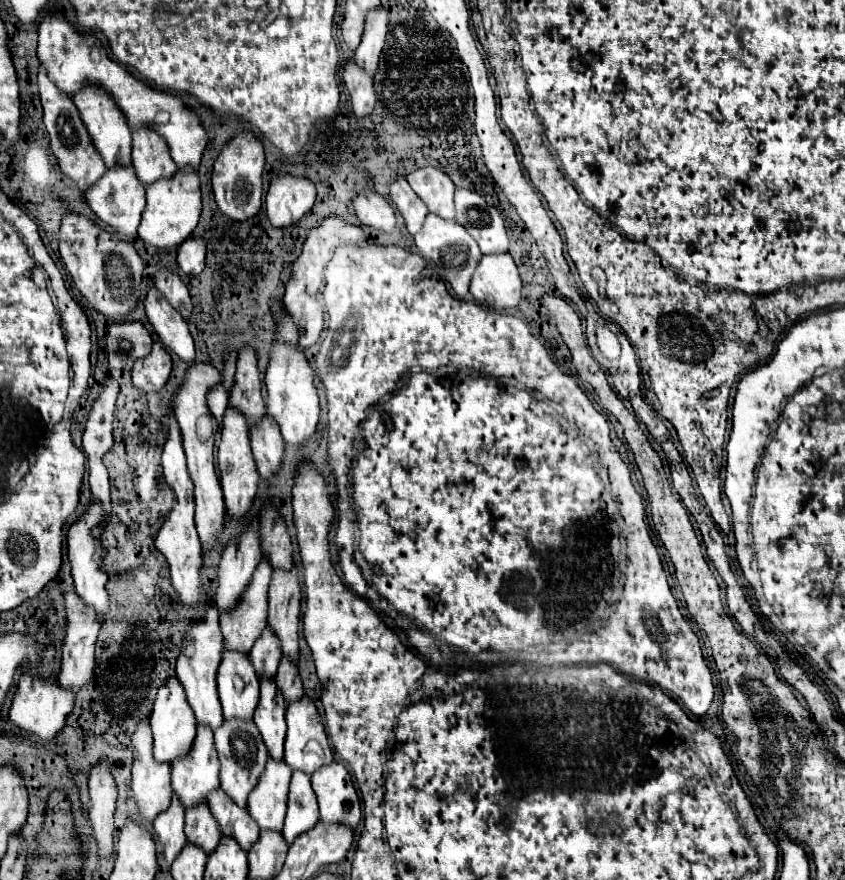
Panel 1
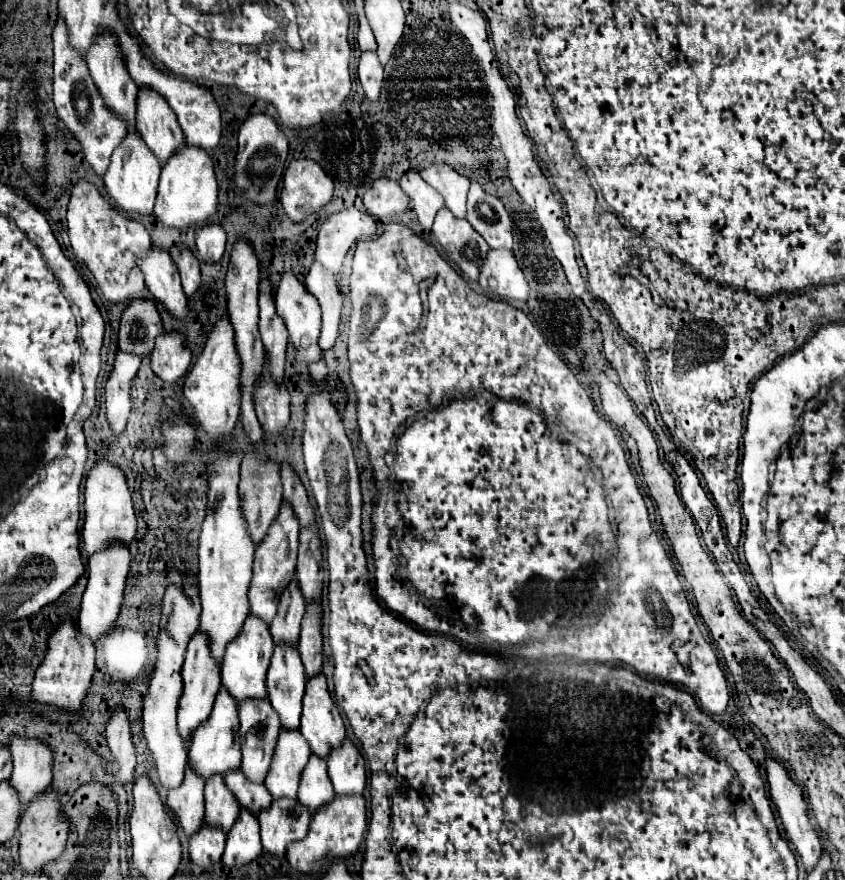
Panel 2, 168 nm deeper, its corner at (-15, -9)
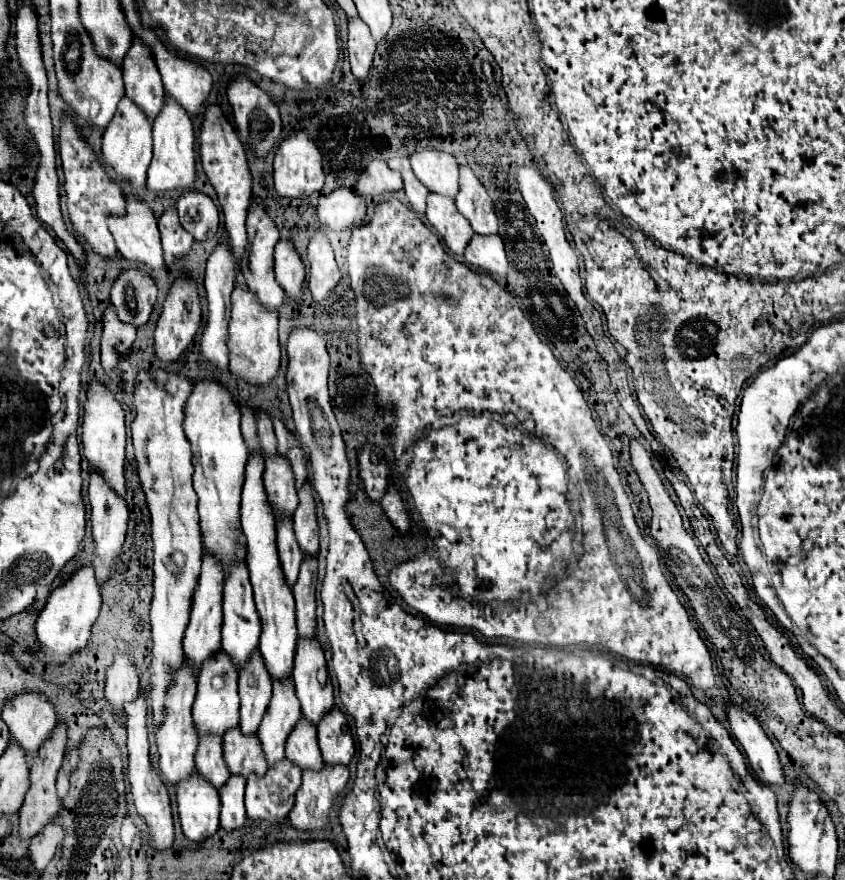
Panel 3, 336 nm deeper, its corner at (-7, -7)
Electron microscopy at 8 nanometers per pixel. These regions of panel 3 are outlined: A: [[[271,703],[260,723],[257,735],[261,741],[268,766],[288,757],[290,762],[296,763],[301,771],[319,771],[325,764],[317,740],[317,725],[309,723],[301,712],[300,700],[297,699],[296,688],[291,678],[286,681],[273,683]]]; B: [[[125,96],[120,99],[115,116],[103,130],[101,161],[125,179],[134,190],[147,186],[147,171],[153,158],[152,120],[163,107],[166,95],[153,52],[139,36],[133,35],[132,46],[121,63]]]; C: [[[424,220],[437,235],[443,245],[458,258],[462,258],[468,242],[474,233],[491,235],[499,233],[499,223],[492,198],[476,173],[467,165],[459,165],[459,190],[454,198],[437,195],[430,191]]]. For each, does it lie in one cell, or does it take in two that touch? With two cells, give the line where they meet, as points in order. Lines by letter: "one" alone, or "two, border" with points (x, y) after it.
A: two, border (303, 715), (286, 738), (284, 745), (285, 756)
B: two, border (125, 96), (131, 99), (151, 120)
C: two, border (454, 198), (455, 207), (475, 232)

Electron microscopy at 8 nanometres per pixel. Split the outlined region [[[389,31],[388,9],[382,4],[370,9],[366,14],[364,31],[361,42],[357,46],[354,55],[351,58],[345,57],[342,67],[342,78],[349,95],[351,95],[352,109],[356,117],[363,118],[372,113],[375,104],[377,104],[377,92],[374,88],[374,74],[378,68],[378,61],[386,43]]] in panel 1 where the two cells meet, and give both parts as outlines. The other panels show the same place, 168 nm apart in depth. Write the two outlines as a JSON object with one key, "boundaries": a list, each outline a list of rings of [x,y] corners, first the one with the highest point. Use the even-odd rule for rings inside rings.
{"boundaries":[[[[382,4],[370,9],[366,14],[364,31],[361,42],[354,51],[354,59],[369,73],[374,76],[378,68],[378,61],[386,43],[389,31],[388,9]]],[[[345,57],[343,61],[342,78],[351,95],[352,109],[356,117],[363,118],[371,114],[377,104],[374,78],[357,64],[354,57]]]]}

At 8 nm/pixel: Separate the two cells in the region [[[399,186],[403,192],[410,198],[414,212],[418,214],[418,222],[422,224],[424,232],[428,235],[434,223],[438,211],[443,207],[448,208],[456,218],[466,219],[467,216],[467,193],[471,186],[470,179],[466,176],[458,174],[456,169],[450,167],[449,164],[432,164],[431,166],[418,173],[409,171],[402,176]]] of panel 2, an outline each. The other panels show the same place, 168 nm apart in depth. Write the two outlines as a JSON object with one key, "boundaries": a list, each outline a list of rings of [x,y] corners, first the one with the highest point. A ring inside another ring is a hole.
{"boundaries":[[[[432,164],[420,172],[420,177],[444,198],[449,212],[456,218],[466,219],[470,179],[458,174],[449,164]]],[[[415,171],[406,172],[399,186],[410,198],[412,208],[418,214],[418,222],[422,224],[424,232],[430,235],[438,211],[445,207],[444,198],[420,177],[420,173]]]]}

